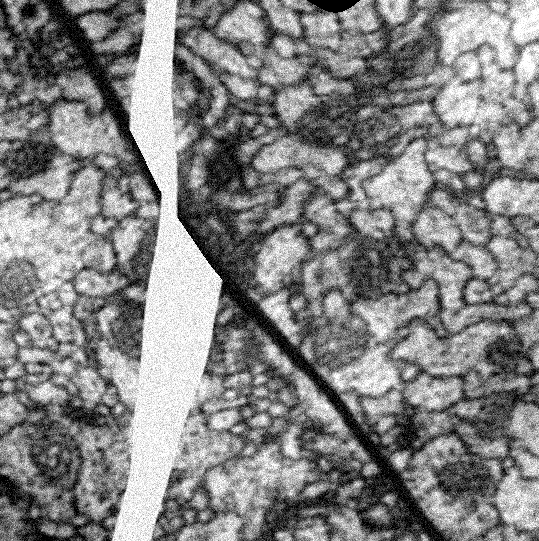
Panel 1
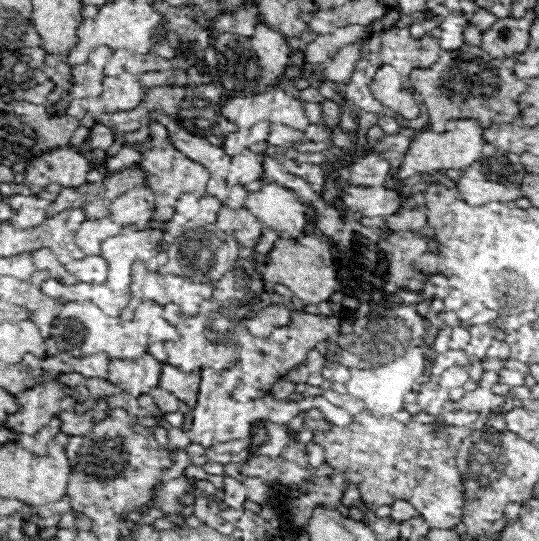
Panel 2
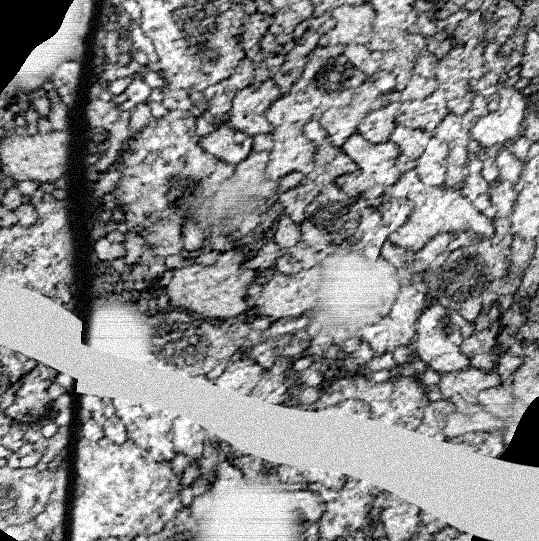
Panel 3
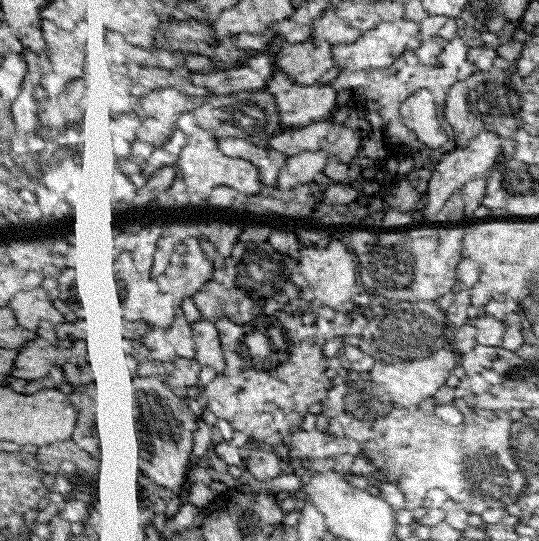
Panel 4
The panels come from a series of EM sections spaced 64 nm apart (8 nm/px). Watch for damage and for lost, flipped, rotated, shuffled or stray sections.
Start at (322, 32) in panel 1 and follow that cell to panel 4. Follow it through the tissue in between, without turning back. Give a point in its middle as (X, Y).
(262, 6)

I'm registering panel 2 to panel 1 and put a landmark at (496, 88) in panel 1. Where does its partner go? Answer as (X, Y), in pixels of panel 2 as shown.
(86, 85)

